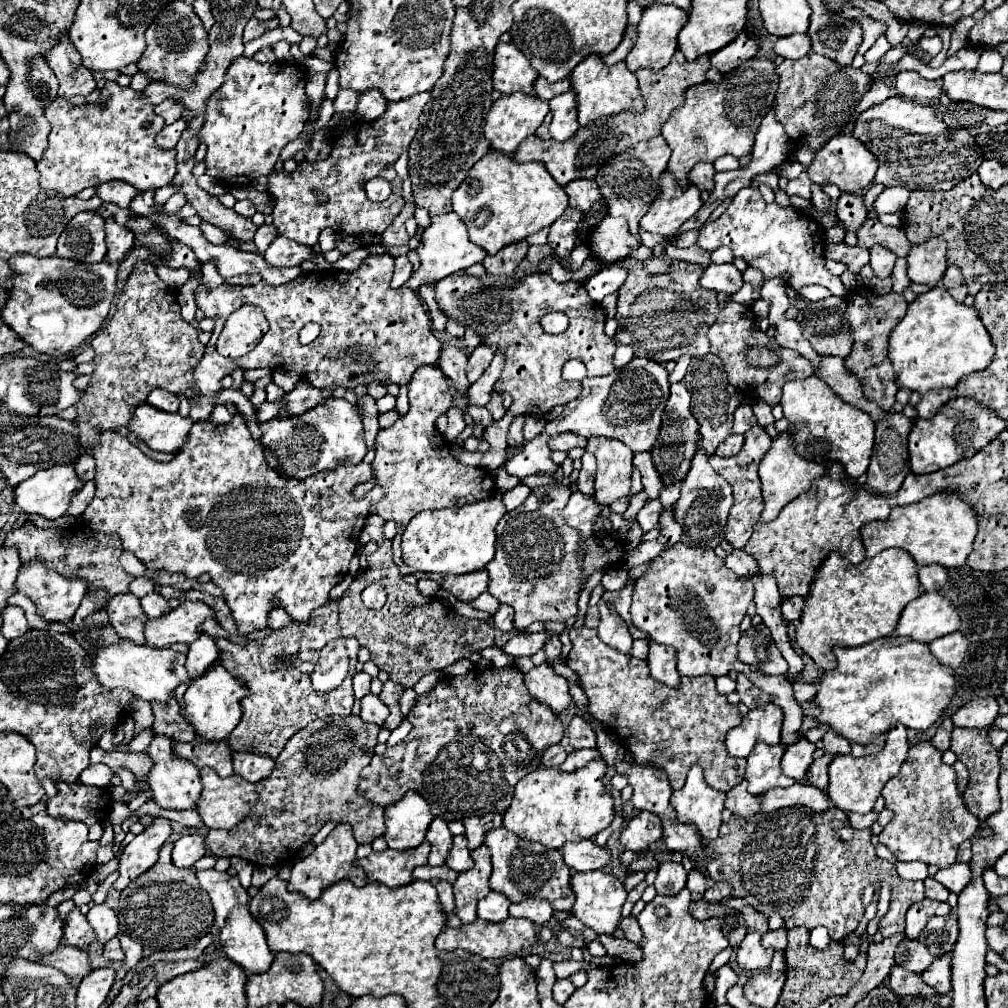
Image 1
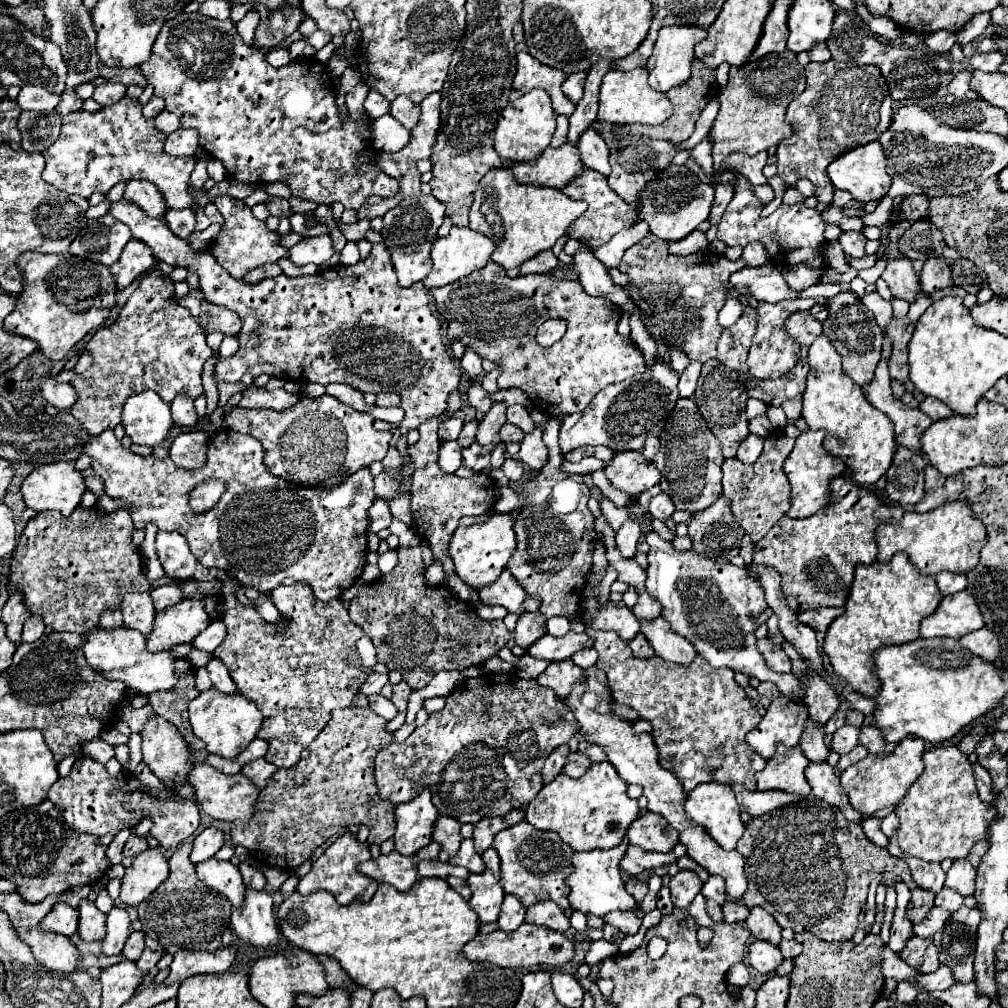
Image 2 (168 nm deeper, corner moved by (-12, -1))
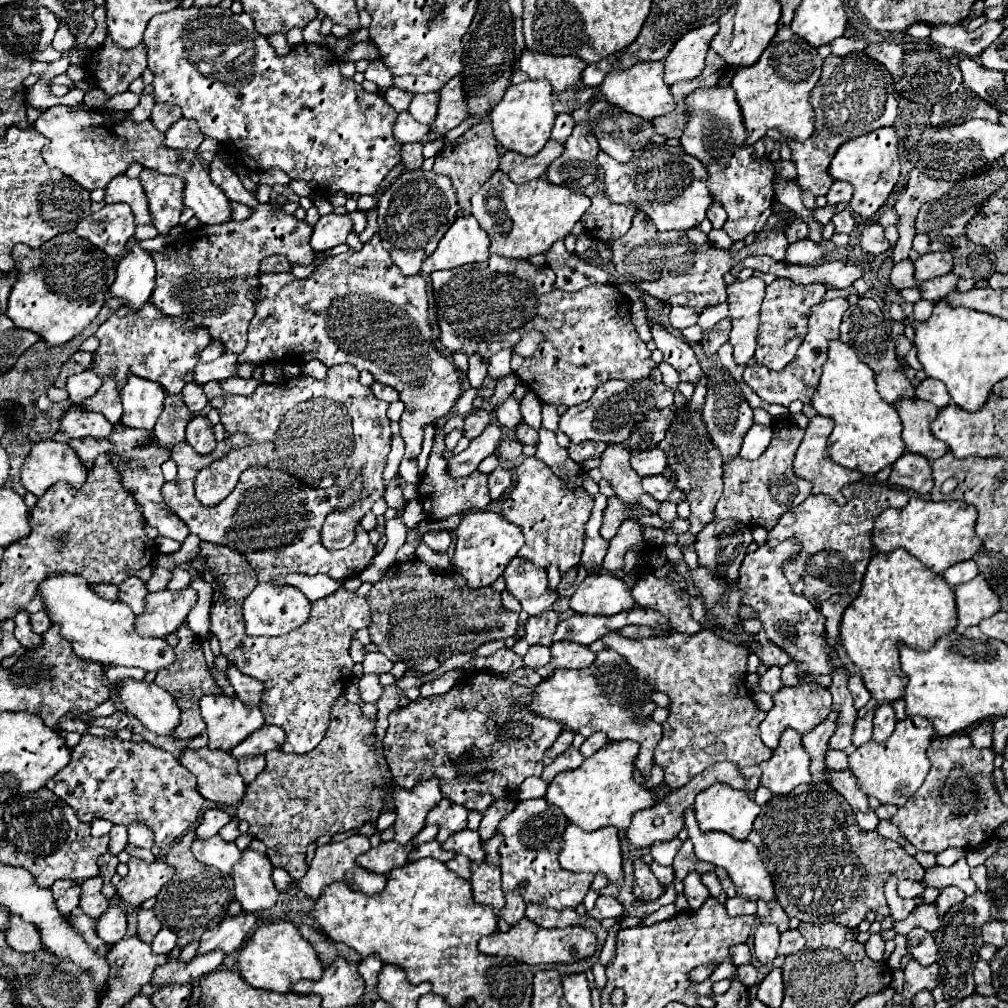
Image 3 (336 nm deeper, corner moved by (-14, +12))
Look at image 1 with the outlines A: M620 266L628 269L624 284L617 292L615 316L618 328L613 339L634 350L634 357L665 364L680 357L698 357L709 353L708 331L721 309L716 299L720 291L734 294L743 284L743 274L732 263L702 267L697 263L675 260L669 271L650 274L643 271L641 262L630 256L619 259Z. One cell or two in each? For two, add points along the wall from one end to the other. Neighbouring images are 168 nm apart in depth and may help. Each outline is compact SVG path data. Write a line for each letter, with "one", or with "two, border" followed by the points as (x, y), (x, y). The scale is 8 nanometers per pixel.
A: two, border (703, 267), (699, 282), (704, 288), (715, 294)

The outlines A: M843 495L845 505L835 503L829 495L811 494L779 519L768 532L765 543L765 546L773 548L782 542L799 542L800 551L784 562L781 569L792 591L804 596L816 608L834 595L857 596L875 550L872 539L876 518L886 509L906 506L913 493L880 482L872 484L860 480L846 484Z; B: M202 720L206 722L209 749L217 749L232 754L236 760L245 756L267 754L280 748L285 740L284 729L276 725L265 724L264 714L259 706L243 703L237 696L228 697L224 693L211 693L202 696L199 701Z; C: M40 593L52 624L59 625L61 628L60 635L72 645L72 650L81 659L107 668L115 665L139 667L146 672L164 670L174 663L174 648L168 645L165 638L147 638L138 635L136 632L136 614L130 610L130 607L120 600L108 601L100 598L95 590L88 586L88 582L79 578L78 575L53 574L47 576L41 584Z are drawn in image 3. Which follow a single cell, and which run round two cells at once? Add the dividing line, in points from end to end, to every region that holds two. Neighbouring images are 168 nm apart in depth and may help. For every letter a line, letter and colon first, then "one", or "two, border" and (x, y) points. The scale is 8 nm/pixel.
A: one
B: two, border (265, 724), (254, 730), (229, 752)
C: one

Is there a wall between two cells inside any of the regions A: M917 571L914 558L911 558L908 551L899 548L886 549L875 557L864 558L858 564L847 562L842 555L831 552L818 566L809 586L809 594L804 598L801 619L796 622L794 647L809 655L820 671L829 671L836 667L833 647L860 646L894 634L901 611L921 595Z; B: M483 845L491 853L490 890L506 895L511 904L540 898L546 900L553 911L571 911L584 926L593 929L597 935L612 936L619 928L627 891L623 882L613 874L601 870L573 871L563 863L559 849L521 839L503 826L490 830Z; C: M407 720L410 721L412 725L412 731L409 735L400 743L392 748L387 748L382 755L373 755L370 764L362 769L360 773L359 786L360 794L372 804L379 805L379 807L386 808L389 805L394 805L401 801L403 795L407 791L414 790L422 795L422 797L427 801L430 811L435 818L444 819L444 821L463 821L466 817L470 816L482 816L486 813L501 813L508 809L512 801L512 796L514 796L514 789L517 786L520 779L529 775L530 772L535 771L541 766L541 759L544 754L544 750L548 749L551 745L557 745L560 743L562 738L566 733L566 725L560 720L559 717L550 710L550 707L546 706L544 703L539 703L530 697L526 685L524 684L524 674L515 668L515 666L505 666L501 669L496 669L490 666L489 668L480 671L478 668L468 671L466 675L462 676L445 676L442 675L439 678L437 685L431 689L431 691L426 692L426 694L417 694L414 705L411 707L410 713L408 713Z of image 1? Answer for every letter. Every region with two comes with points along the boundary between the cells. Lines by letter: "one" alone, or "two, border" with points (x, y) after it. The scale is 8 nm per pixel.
A: one
B: two, border (571, 870), (569, 885), (573, 891), (574, 902), (570, 910)
C: one

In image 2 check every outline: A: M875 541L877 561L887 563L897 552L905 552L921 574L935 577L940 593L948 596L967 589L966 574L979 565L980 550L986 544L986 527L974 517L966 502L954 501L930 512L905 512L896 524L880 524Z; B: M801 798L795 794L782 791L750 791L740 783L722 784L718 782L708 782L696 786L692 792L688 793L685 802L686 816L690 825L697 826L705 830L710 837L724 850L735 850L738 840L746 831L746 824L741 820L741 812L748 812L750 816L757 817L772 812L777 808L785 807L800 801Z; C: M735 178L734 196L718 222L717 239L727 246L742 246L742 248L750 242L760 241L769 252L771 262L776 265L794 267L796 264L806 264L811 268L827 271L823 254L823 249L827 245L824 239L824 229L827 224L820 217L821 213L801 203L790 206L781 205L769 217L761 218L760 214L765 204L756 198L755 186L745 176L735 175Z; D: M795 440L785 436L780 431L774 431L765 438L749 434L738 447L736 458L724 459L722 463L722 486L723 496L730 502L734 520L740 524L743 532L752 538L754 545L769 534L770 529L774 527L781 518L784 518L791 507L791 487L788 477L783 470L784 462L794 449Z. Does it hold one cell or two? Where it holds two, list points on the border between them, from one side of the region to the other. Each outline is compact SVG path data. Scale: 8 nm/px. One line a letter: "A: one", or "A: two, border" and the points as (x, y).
A: two, border (965, 574), (945, 570), (940, 571), (934, 576)
B: two, border (729, 785), (735, 798), (741, 811)
C: one
D: two, border (765, 438), (762, 450), (753, 463), (743, 463), (735, 458)

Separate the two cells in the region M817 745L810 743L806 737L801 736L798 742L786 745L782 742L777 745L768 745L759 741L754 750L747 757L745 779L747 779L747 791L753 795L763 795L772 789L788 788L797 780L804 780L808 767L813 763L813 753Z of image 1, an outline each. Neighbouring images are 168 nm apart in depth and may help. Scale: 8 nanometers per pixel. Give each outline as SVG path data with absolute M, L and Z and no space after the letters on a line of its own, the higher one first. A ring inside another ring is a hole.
M801 736L798 742L787 745L781 759L782 773L794 780L804 780L808 767L813 763L812 756L816 746L804 736Z
M759 741L747 757L745 779L747 791L753 795L763 795L772 789L788 788L797 780L790 778L781 769L781 759L786 750L786 744L768 745Z

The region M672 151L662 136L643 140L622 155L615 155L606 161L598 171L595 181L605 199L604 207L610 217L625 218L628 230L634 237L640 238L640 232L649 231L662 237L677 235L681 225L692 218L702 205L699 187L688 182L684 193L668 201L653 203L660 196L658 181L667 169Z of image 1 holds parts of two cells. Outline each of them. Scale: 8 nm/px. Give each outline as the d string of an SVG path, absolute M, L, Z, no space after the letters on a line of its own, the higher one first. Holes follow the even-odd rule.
M662 136L653 137L641 141L622 155L615 155L613 160L606 161L596 175L595 181L605 199L603 205L607 208L606 215L625 218L628 230L634 237L640 238L640 219L646 215L654 200L660 196L658 181L667 169L671 154L671 147Z
M688 182L684 193L668 201L652 203L646 215L640 219L639 230L662 237L677 235L681 225L692 218L702 205L699 187Z

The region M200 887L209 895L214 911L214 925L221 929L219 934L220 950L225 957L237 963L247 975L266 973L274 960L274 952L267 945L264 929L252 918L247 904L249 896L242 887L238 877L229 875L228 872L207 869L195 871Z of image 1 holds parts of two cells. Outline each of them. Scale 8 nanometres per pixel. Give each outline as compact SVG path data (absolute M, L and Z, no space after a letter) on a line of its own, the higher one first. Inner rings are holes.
M212 868L195 873L200 887L206 891L212 903L214 925L222 929L232 909L247 906L249 903L247 890L242 887L238 877L232 877L228 872L220 873Z
M248 906L232 909L219 934L220 950L247 975L266 973L274 960L264 929L252 918Z

